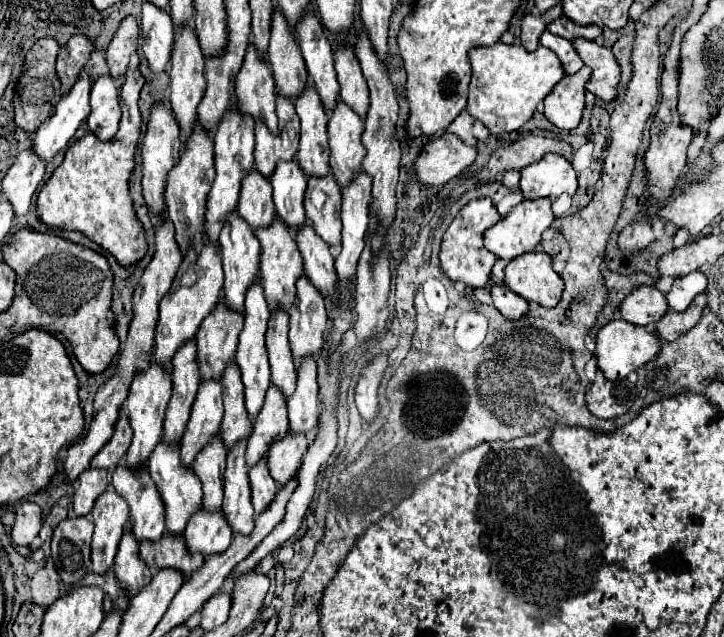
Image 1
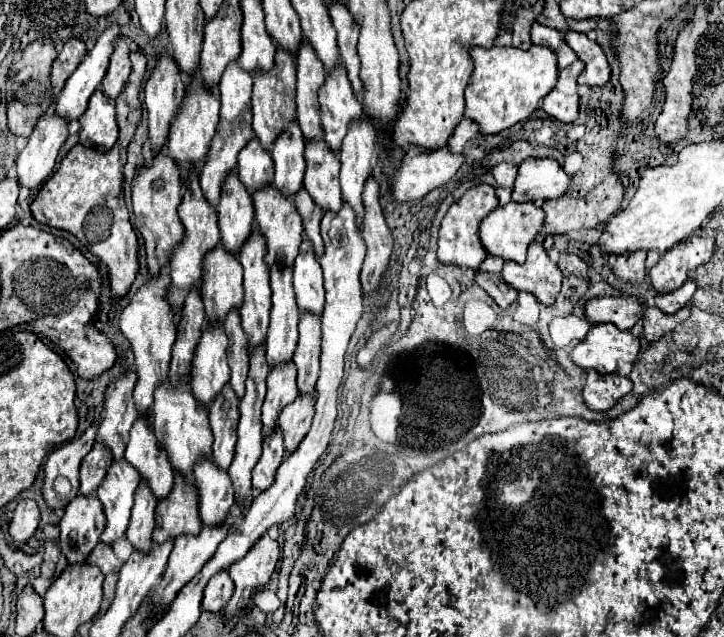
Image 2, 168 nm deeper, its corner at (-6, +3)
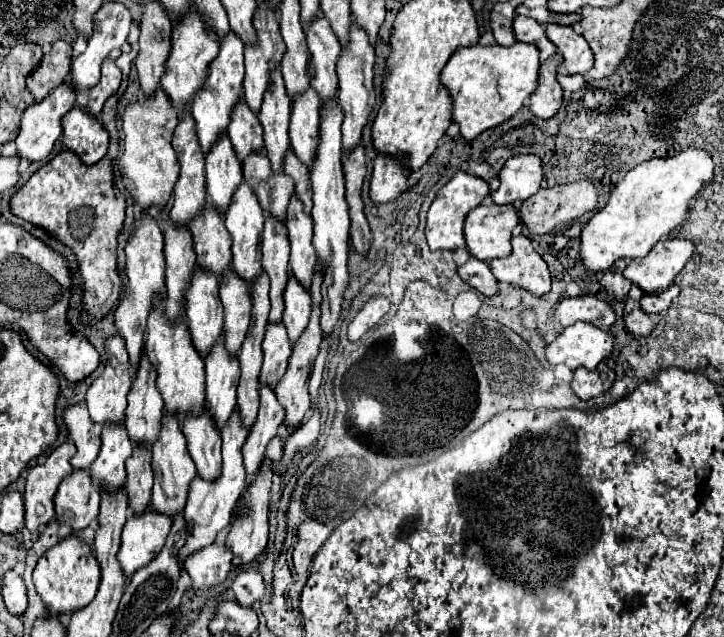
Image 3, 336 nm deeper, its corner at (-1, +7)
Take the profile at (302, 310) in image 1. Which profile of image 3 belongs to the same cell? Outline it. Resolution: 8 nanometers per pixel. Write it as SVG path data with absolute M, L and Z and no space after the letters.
M292 197L288 205L288 239L290 239L290 271L300 281L300 285L308 291L310 279L314 277L314 267L318 263L318 255L312 247L312 219L302 211L302 201Z

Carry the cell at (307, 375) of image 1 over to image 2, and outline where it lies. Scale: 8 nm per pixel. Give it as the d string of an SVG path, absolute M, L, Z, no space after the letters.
M303 313L299 319L299 341L293 353L299 377L297 385L301 393L311 393L319 377L319 351L321 351L321 317Z

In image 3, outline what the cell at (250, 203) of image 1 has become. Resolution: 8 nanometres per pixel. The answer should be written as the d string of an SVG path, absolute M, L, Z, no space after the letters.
M244 101L238 103L238 107L234 107L232 123L228 125L228 137L240 161L244 161L252 153L260 153L264 147L260 119L250 111L250 107Z

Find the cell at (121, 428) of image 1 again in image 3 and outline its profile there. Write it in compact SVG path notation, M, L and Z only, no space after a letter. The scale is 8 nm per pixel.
M120 335L106 341L108 361L100 377L92 381L86 393L86 405L94 423L122 423L126 411L126 395L132 387L128 353Z

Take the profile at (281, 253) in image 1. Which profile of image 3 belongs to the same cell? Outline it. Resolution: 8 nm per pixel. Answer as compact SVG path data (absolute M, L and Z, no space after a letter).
M264 151L246 157L246 161L242 161L242 171L244 181L250 183L264 213L286 223L286 209L294 195L294 183L282 171L272 171Z

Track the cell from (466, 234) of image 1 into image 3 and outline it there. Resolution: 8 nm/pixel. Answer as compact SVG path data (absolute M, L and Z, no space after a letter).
M458 171L436 195L428 209L428 225L426 225L426 239L432 251L436 249L466 249L466 239L464 239L464 219L470 209L478 207L486 197L490 195L490 187L484 179Z

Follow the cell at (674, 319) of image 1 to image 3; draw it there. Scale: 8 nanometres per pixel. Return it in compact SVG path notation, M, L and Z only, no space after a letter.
M634 299L626 301L624 321L626 321L626 329L630 333L634 333L634 337L646 337L646 335L650 335L652 329L658 325L660 319L662 319L662 315L644 313L638 301L634 301Z

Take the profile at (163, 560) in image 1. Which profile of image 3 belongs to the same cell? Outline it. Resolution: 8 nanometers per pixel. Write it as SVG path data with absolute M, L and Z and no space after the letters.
M164 413L164 417L162 417L162 433L160 433L158 441L152 447L152 453L154 453L154 457L152 457L154 487L152 487L150 509L158 511L158 513L166 513L166 515L182 513L182 509L186 507L190 483L198 473L196 473L194 461L190 459L190 453L186 449L186 437L182 435L180 419L176 415L166 415Z

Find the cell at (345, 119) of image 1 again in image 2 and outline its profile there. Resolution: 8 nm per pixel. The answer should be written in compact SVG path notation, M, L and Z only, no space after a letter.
M337 63L337 67L327 73L325 83L319 89L319 107L325 141L333 151L339 151L349 121L359 119L357 115L363 111L363 105L353 95L343 63Z

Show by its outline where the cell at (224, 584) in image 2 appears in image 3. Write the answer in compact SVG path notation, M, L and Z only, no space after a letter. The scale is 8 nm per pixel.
M210 545L206 551L196 551L192 553L184 569L188 571L192 579L192 587L206 591L212 589L214 585L226 581L228 573L232 571L232 553L226 549L226 545Z

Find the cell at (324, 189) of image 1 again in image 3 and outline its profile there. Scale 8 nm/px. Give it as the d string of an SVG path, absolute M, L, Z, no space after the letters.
M314 89L294 97L290 117L290 143L296 157L308 167L314 167L320 135L320 99Z

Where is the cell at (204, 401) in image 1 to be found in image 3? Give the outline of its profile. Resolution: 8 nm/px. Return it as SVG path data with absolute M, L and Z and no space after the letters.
M194 271L194 279L186 291L186 323L194 349L206 357L222 337L224 327L218 279L206 271Z

